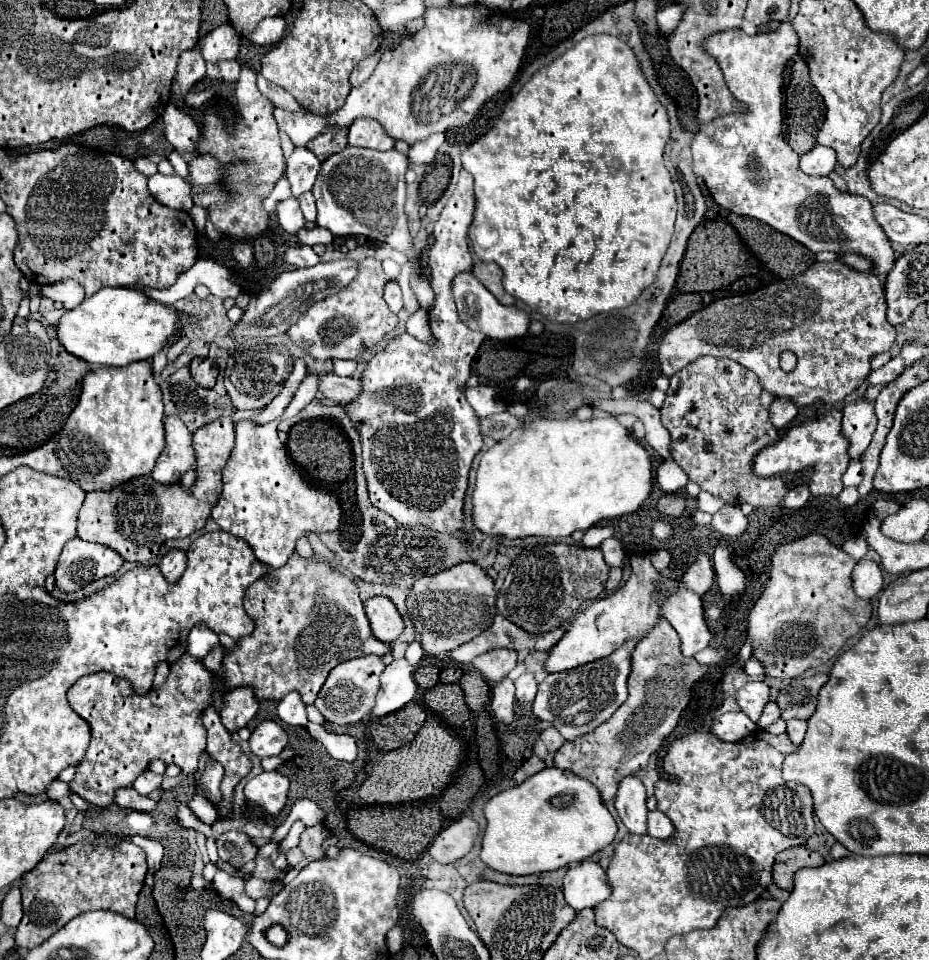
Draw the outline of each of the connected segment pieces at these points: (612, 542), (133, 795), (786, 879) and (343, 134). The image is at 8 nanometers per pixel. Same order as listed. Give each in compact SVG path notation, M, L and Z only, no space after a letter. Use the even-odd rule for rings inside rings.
M607 538L601 546L599 546L601 550L603 550L603 556L605 556L605 562L609 564L609 566L623 566L623 562L625 562L625 552L623 552L623 548L621 548L621 542L617 540L617 538Z
M119 788L117 794L115 794L115 802L117 802L117 804L143 804L143 806L127 806L127 808L139 810L139 812L151 812L151 810L157 806L155 800L151 800L149 796L137 794L137 792L131 790L131 788ZM145 804L149 804L149 806L145 806Z
M807 846L789 848L781 854L777 854L777 858L775 858L773 882L783 890L791 890L793 888L793 876L797 870L807 868L807 866L821 866L821 864L825 864L825 860L819 852L813 852Z
M329 126L325 132L321 132L317 138L307 142L307 150L311 150L321 162L329 158L329 154L341 152L347 146L347 128Z

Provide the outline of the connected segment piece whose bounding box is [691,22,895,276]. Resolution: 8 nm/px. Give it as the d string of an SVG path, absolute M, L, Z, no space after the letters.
M783 22L777 32L769 34L755 34L747 36L743 30L723 30L709 40L705 40L705 52L719 62L721 72L725 76L727 88L731 90L733 98L741 104L745 104L745 112L735 114L723 114L711 120L709 124L701 124L699 132L695 134L691 142L691 154L693 154L693 172L703 178L707 190L715 198L715 202L735 214L757 218L771 228L779 230L781 234L791 236L793 240L801 242L813 252L831 250L835 254L841 252L859 252L867 258L871 258L879 270L881 276L887 276L887 272L893 268L893 250L889 240L885 238L883 230L877 226L877 220L873 218L873 206L849 192L841 192L833 186L829 178L819 176L807 176L799 170L799 156L791 150L791 146L785 140L783 134L783 112L781 112L781 86L783 86L783 70L785 64L793 54L797 54L797 34L793 32L793 26L789 22Z

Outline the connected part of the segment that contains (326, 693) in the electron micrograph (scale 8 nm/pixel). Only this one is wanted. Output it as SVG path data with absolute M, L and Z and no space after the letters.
M361 656L361 658L353 658L349 662L335 666L329 672L321 692L317 694L315 706L325 716L325 720L339 724L339 726L365 720L369 716L375 696L379 692L379 676L381 676L383 668L385 668L385 664L381 662L379 656Z

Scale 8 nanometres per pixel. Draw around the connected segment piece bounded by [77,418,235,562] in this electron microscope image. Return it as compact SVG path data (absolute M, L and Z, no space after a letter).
M219 418L193 434L197 478L189 490L181 484L161 486L159 482L153 482L151 476L137 476L115 490L89 492L79 510L77 536L81 540L109 546L127 562L147 562L155 558L165 540L187 538L205 526L211 506L221 494L221 470L229 460L233 444L235 424L231 418Z

